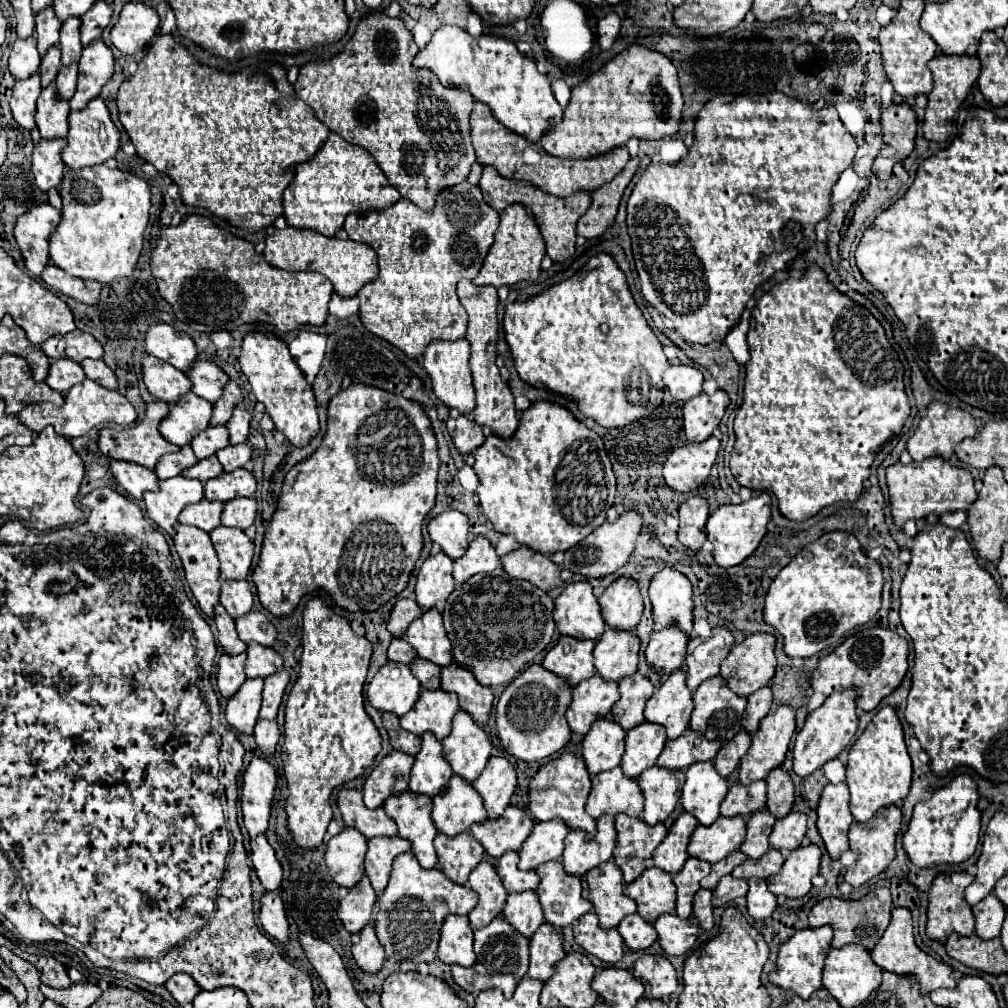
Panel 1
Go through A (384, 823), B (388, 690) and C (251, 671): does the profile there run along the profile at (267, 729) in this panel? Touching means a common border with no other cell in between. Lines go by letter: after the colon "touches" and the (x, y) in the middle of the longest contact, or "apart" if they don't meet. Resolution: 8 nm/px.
A: apart
B: apart
C: apart

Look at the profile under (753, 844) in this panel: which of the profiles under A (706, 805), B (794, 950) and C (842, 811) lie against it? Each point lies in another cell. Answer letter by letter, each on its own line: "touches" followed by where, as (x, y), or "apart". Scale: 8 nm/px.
A: apart
B: apart
C: apart

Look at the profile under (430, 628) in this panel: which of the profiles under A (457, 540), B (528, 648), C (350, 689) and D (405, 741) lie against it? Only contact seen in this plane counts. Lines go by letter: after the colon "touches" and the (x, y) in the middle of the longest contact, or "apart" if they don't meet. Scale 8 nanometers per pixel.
A: apart
B: touches (448, 638)
C: apart
D: apart

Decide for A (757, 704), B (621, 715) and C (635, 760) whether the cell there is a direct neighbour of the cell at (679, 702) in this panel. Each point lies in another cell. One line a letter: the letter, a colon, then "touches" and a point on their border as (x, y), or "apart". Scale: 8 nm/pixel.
A: apart
B: touches (645, 704)
C: touches (659, 727)

